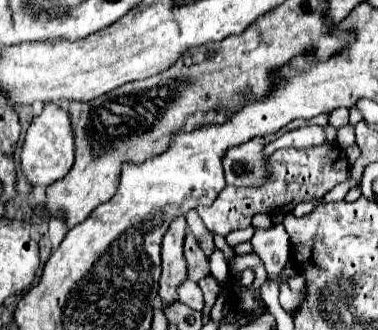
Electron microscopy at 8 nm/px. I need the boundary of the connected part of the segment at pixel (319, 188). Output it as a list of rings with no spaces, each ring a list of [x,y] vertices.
[[[315,146],[315,148],[283,148],[277,150],[267,158],[269,164],[269,178],[261,186],[245,186],[245,188],[235,188],[235,186],[225,186],[223,192],[215,198],[211,206],[199,206],[197,212],[205,226],[211,232],[217,234],[229,234],[231,230],[237,228],[249,228],[251,218],[257,212],[267,212],[267,206],[273,206],[277,212],[283,212],[285,208],[289,210],[291,206],[311,200],[315,196],[323,196],[329,192],[335,184],[345,182],[349,178],[349,164],[343,158],[341,150],[335,150],[331,146]]]

